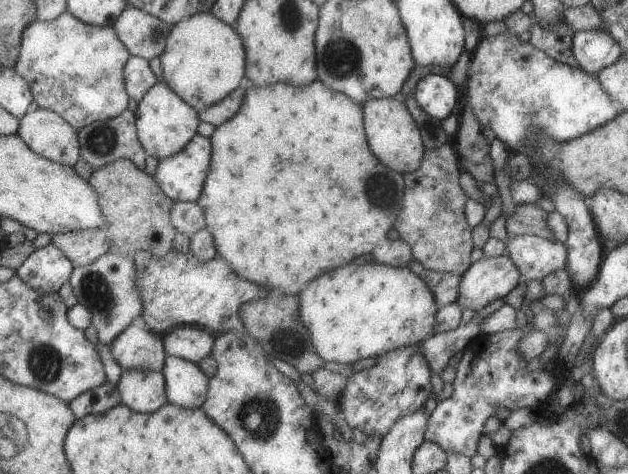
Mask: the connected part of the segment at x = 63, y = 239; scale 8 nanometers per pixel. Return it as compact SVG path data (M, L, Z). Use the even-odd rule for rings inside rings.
M102 228L51 235L51 244L63 251L74 268L91 264L107 254L110 242L106 229Z

